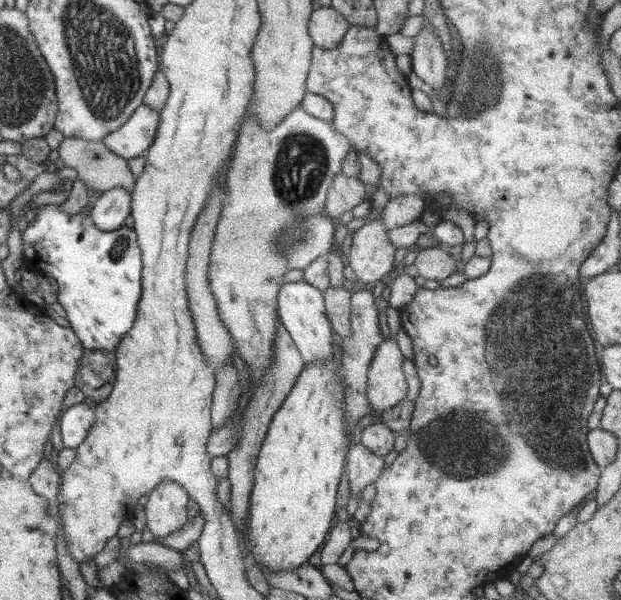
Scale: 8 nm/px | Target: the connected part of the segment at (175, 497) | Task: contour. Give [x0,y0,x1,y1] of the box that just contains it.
[146,480,189,538]

